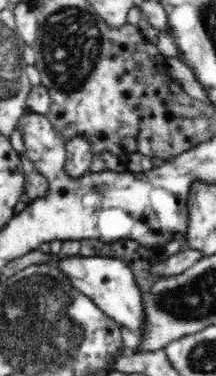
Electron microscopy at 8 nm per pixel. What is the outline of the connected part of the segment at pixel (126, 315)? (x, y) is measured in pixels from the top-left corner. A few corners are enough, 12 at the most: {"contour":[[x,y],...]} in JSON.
{"contour":[[65,256],[70,284],[120,327],[143,332],[143,293],[112,257]]}

